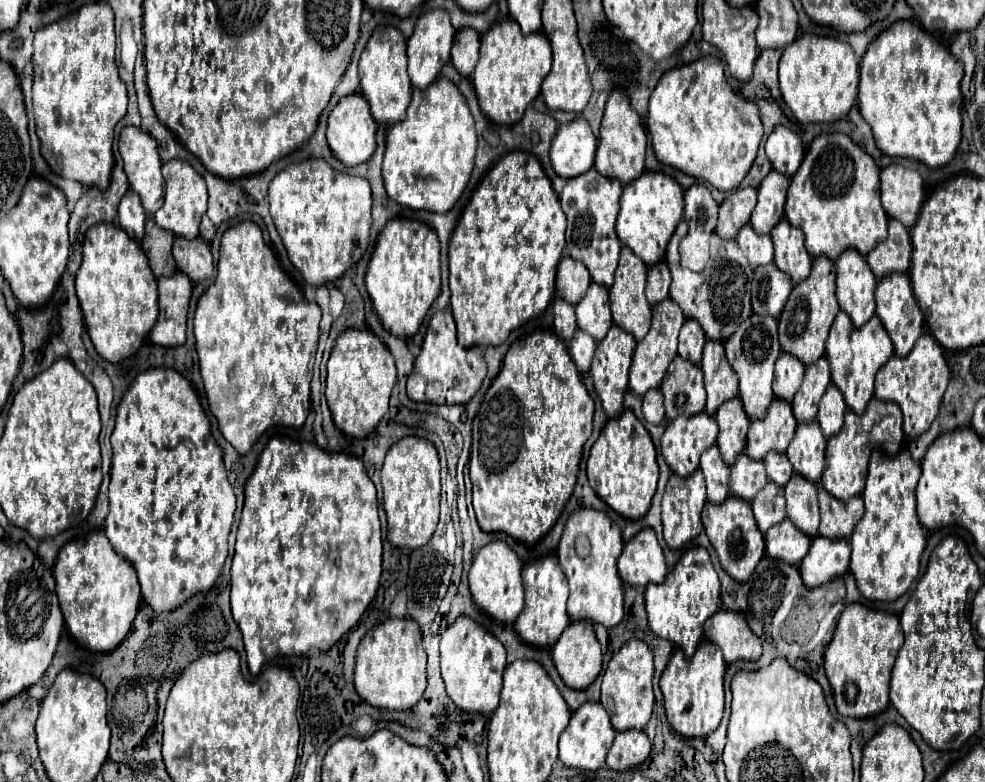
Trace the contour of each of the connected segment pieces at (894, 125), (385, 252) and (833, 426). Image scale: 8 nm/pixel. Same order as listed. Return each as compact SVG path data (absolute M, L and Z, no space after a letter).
M914 20L894 22L886 32L882 32L874 42L870 42L860 64L858 108L862 118L872 128L878 150L886 156L914 158L930 168L946 166L954 158L962 138L962 76L962 64L948 52L948 48L944 48Z
M390 220L372 252L366 288L382 326L398 338L412 338L440 294L440 242L436 232L424 222Z
M830 384L830 388L826 390L826 394L820 400L820 410L818 410L818 424L822 428L824 438L830 438L840 432L846 410L848 408L842 398L842 392L838 392L838 388L834 388L834 384Z

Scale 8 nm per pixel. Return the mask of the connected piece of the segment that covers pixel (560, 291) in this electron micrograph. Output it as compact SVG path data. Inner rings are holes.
M570 256L562 258L556 272L556 296L562 296L562 300L576 306L586 294L590 282L592 278L588 274L588 268L582 262Z

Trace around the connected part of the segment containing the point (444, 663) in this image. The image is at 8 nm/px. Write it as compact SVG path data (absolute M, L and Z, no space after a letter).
M460 616L442 634L440 654L442 678L446 682L446 692L452 702L466 712L492 716L492 712L498 708L502 674L506 668L506 650L502 642L494 634L484 630L480 624L476 624L472 618Z

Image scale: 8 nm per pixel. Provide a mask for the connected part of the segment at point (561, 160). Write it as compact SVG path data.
M584 118L572 120L558 128L550 148L550 160L558 176L574 178L588 172L594 166L594 156L596 136Z

